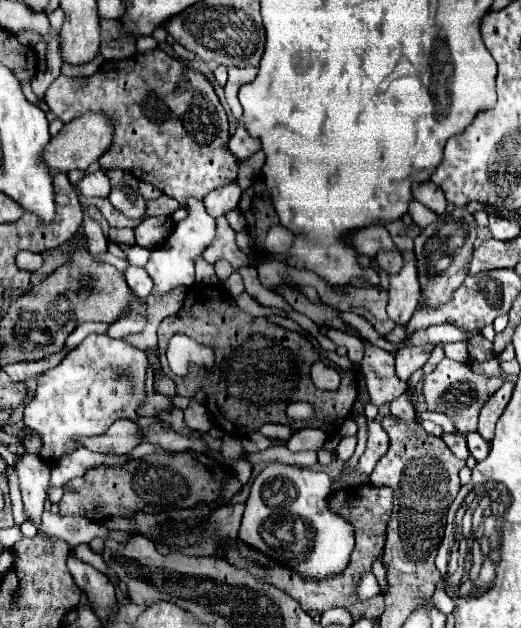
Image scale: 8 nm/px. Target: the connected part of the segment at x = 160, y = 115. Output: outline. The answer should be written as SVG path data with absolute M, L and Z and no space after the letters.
M148 50L142 56L124 58L124 60L110 60L106 62L96 74L88 76L86 80L74 80L68 76L60 76L52 82L46 92L46 104L50 110L64 122L70 122L82 114L86 114L86 104L78 106L70 102L72 98L92 98L94 106L88 112L104 114L114 124L114 140L98 162L102 168L124 168L140 176L142 182L148 182L162 190L166 196L176 198L180 204L186 202L186 196L204 198L210 190L232 184L236 180L238 162L228 152L228 120L218 96L208 82L208 78L186 66L182 60L176 60L160 50L160 58L156 50Z

